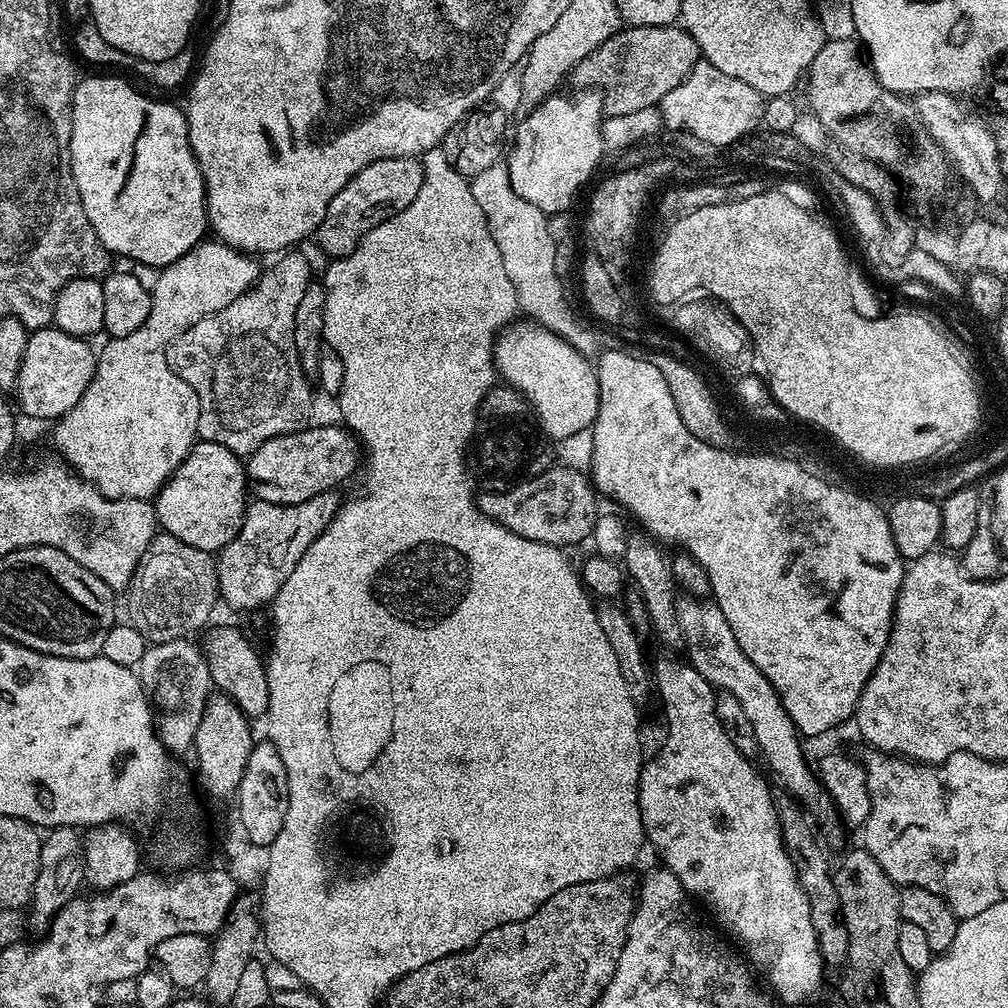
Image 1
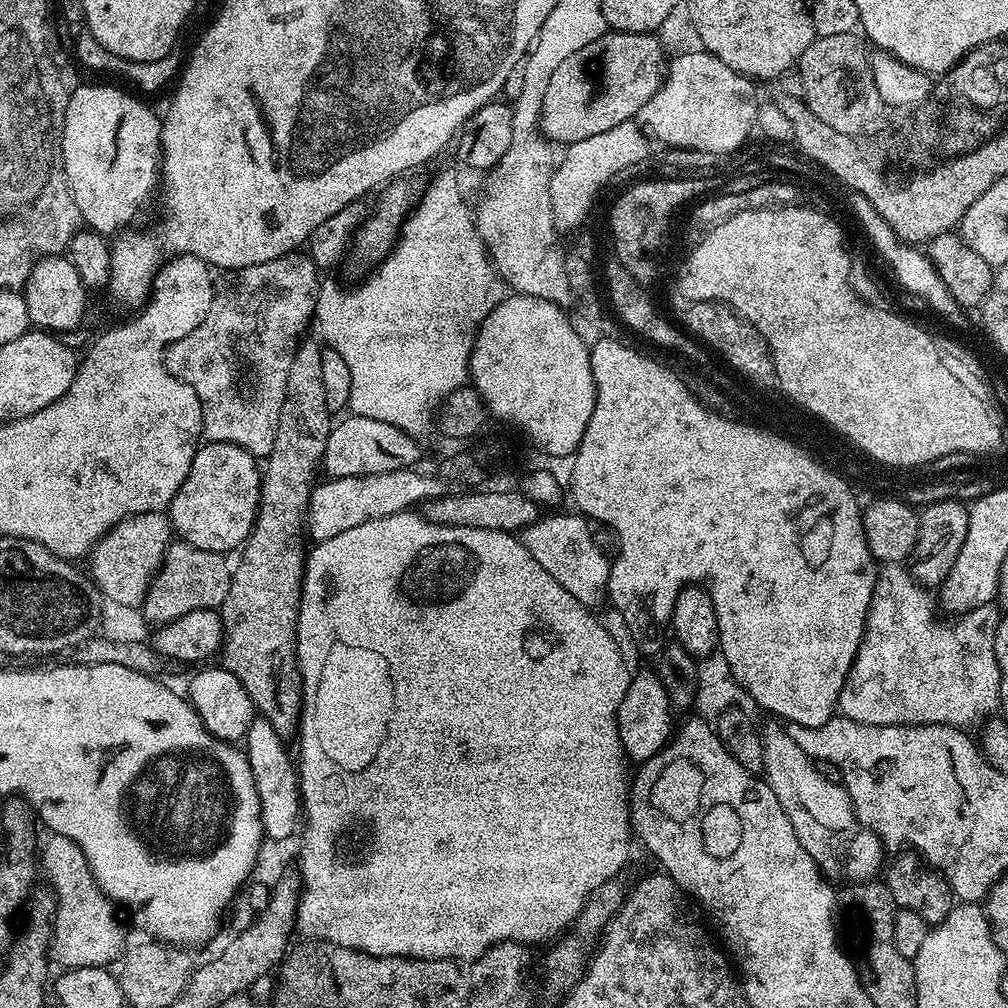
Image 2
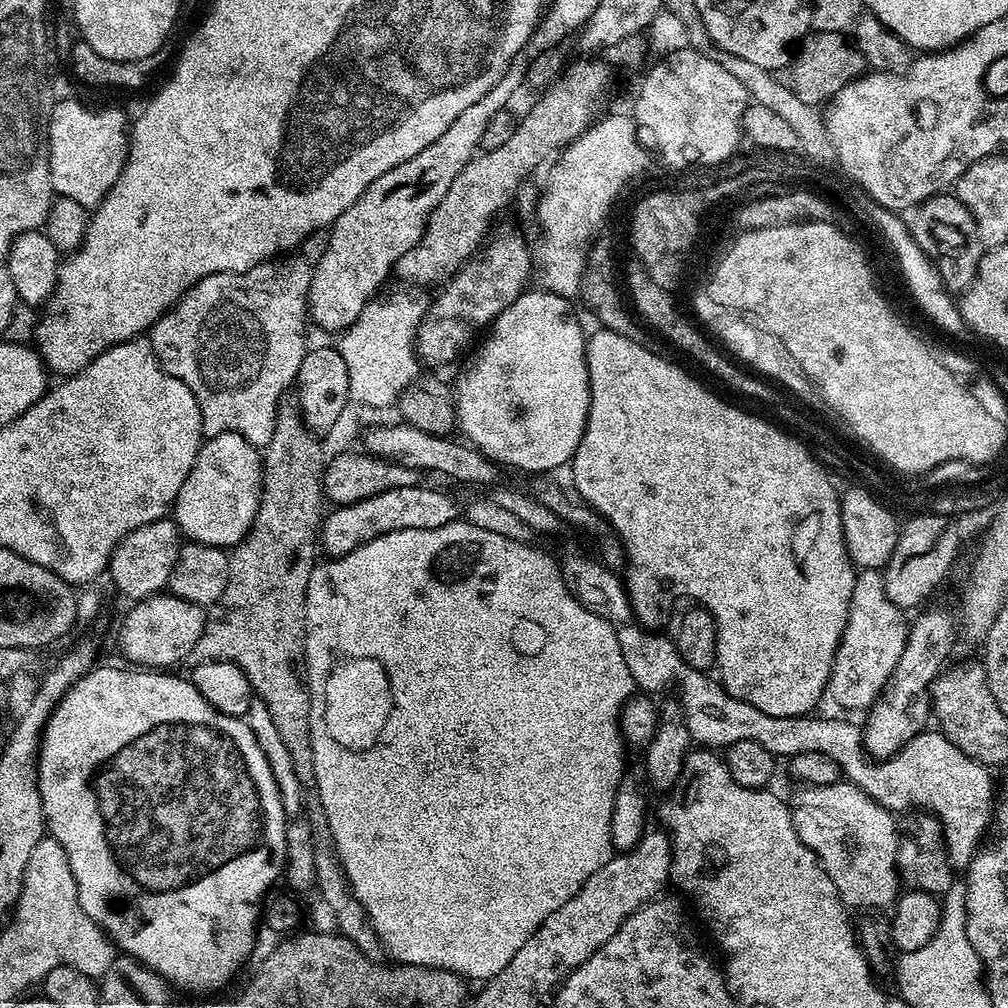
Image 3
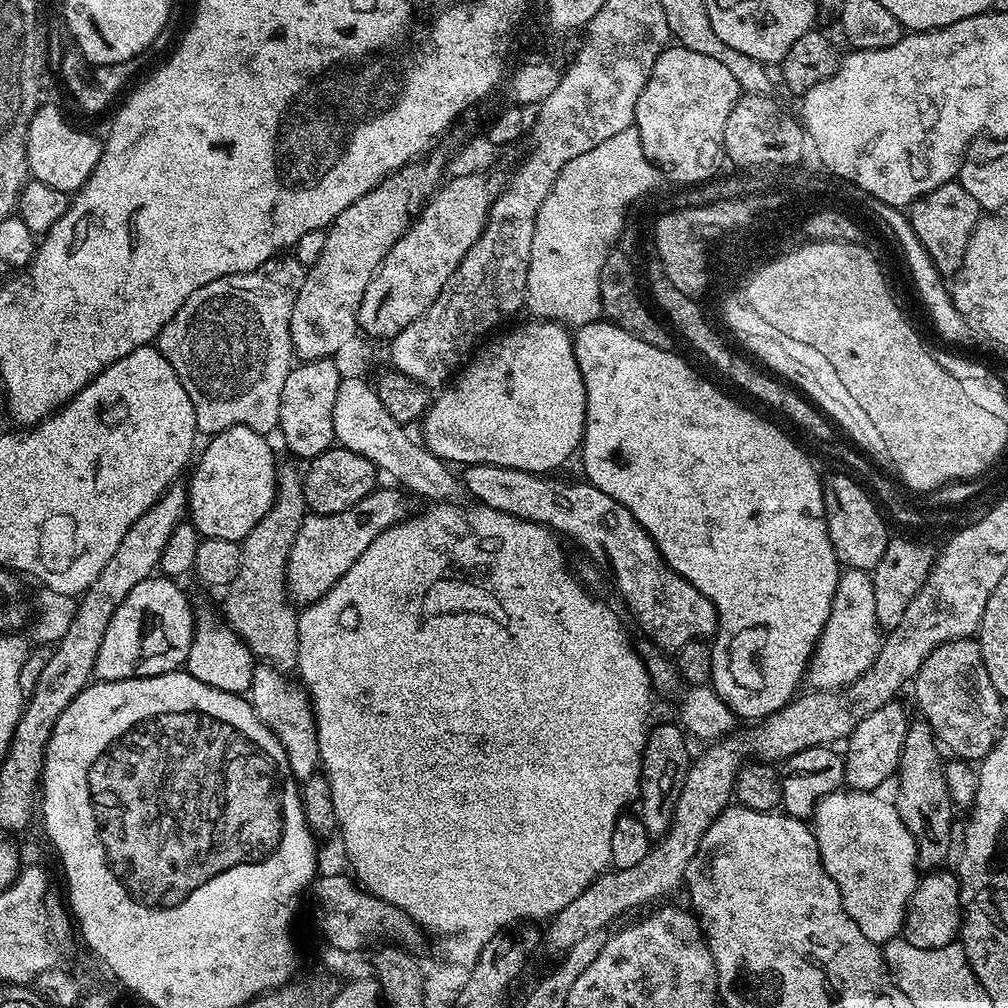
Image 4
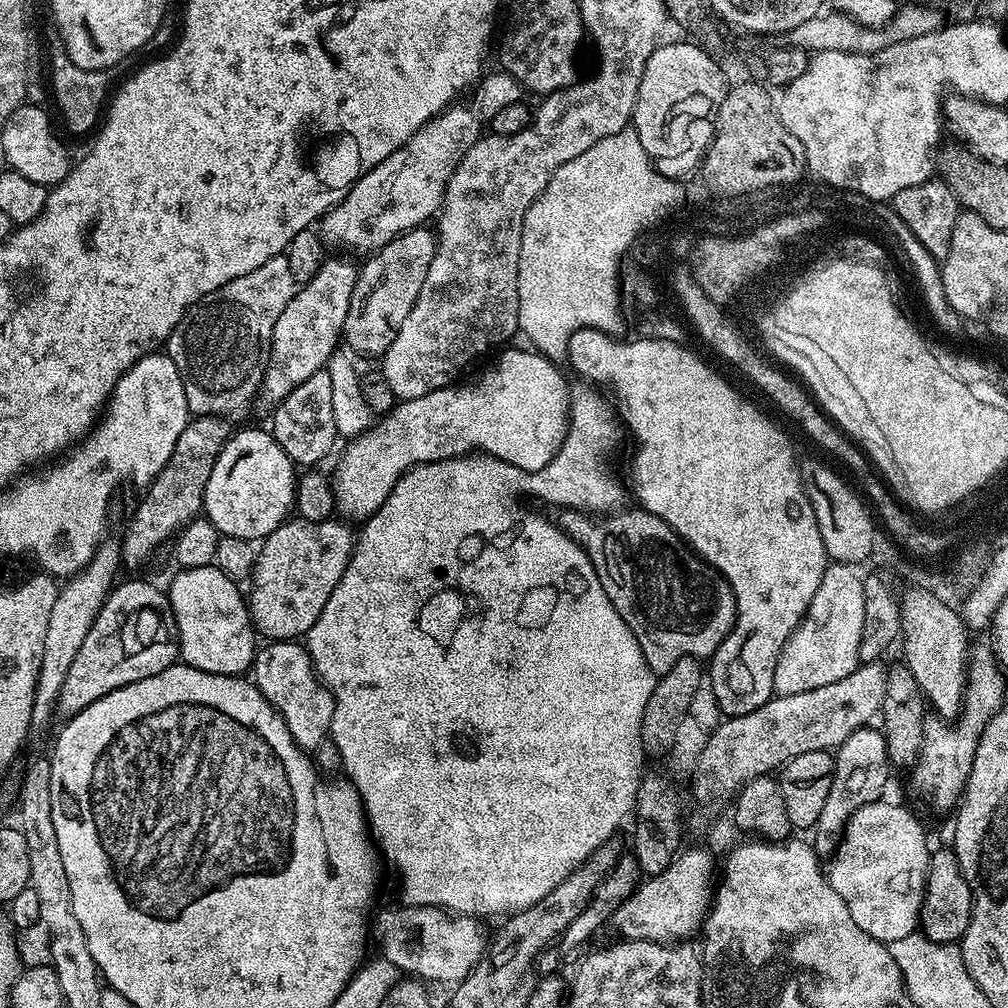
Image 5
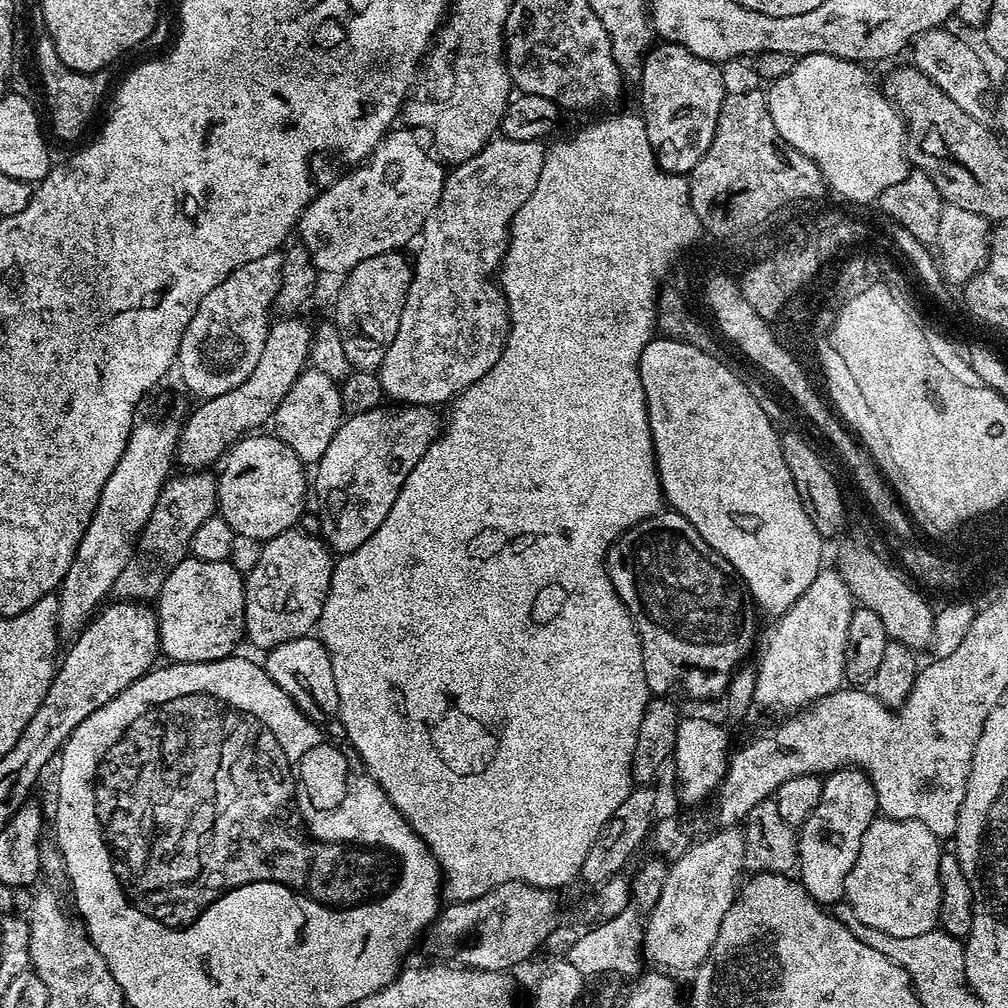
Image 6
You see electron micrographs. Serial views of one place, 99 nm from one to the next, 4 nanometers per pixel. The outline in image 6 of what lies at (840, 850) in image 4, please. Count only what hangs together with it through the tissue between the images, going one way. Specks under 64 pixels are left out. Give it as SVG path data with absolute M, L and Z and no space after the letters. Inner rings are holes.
M877 818L872 821L872 825L866 830L862 838L862 846L858 850L858 858L854 858L854 866L844 883L844 896L846 902L854 910L856 917L866 926L874 926L874 930L882 930L882 934L890 934L894 938L914 938L917 934L926 934L933 931L940 923L940 884L939 884L939 858L942 853L941 841L922 822L913 820L890 820L887 818Z

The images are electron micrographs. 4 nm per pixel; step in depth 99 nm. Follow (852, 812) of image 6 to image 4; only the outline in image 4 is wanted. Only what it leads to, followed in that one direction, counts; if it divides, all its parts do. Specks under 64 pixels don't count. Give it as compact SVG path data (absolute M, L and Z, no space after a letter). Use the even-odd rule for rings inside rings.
M893 699L888 704L882 706L880 710L875 710L874 714L869 717L862 718L862 722L854 729L852 734L848 736L846 745L848 752L843 753L844 758L844 784L853 792L876 792L879 789L879 784L884 784L895 777L900 767L900 755L904 749L906 742L906 730L910 723L910 715L899 704L899 699Z

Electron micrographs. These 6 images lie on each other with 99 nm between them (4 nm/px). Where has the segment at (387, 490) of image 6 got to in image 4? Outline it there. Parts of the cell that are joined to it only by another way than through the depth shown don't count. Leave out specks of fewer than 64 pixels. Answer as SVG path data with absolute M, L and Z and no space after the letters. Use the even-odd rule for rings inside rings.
M532 318L529 319L529 321L529 324L524 324L521 328L516 328L513 332L506 333L505 336L497 335L495 338L492 338L497 338L497 340L489 339L487 343L479 349L479 352L481 351L480 356L479 352L478 354L473 355L471 359L463 365L459 375L443 389L445 392L442 393L437 400L435 397L435 399L429 403L427 412L424 413L422 419L419 421L418 429L420 428L421 434L424 435L424 437L422 437L424 447L428 448L436 456L439 456L441 460L451 462L453 465L460 464L459 466L467 466L470 464L493 464L494 466L513 468L514 470L522 470L523 472L552 474L555 473L555 468L562 467L571 456L575 457L577 455L578 449L581 447L584 439L586 390L584 389L584 379L578 370L576 355L572 349L573 337L570 335L569 329L565 327L565 325L555 320Z

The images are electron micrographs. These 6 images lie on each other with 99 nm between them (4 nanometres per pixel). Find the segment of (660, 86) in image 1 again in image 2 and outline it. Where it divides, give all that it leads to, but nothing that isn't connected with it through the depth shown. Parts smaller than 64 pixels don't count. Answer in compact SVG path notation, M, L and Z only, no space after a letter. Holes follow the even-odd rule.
M609 30L602 38L594 38L590 46L582 46L582 50L570 54L570 58L566 58L566 62L561 62L558 70L554 70L550 86L546 86L546 98L542 100L540 132L545 140L557 145L560 143L561 146L582 142L582 138L594 138L594 134L606 134L606 130L614 130L614 126L622 126L622 122L635 120L642 106L654 98L665 75L666 49L659 35Z

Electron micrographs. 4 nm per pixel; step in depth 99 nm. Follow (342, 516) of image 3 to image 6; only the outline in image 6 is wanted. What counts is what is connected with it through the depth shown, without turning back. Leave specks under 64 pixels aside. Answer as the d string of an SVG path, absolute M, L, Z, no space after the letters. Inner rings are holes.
M298 527L263 541L263 546L258 566L246 573L244 582L244 635L247 643L267 650L274 646L282 646L282 642L307 636L319 625L320 615L328 597L334 553L319 535L311 536L301 532Z

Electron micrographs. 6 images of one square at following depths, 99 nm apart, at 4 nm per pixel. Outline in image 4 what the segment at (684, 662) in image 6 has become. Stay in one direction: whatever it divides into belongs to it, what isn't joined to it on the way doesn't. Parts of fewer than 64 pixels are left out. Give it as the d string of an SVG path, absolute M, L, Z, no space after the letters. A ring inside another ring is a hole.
M470 464L463 469L462 484L480 504L493 508L493 513L513 516L519 520L528 520L532 524L543 524L545 528L561 537L569 536L580 548L588 551L588 556L596 564L605 564L610 575L616 579L616 588L624 599L630 615L636 619L636 624L645 632L647 639L661 650L675 650L686 642L708 638L716 631L716 607L706 598L706 594L699 592L686 578L682 578L675 570L668 567L662 554L656 548L656 543L646 534L646 530L610 494L598 490L594 485L567 484L564 480L552 480L551 475L523 472L513 468L503 468L493 464Z

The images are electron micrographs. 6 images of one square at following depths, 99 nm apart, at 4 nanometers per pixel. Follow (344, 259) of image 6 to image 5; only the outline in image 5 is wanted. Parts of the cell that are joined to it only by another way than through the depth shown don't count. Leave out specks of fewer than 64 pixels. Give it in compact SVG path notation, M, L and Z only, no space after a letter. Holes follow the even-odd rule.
M495 71L489 76L487 73L479 81L478 87L471 93L473 96L469 104L453 103L439 116L427 120L401 148L394 150L394 154L390 154L390 158L374 166L374 170L364 173L358 183L348 191L346 198L342 198L342 202L333 204L332 209L320 217L318 231L321 240L329 249L349 248L352 252L371 254L404 232L427 225L428 219L431 216L433 219L439 213L444 203L444 192L448 188L454 170L460 165L460 159L467 154L470 146L474 146L474 142L478 142L480 137L485 135L486 126L491 125L494 114L498 114L502 106L521 103L522 86L520 83L506 71Z

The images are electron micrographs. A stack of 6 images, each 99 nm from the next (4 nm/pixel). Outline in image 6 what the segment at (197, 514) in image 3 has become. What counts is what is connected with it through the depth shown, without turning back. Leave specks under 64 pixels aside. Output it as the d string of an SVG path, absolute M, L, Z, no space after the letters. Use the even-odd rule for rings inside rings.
M249 434L236 441L223 457L224 469L218 472L216 486L216 499L218 501L219 515L230 522L230 526L238 536L254 538L261 542L274 538L286 530L297 527L300 516L306 511L304 499L310 496L310 480L304 477L306 465L280 441L275 434Z

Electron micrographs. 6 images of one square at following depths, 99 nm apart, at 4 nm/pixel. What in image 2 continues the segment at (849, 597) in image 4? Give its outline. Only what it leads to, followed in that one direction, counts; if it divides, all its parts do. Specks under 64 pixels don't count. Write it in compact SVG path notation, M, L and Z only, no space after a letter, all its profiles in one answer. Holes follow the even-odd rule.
M903 563L886 564L877 571L868 625L840 691L839 715L874 726L949 724L951 728L967 729L975 720L987 721L999 709L1000 667L994 654L994 638L1001 609L995 603L983 604L943 624L936 617L937 601L928 592L931 591L915 580Z

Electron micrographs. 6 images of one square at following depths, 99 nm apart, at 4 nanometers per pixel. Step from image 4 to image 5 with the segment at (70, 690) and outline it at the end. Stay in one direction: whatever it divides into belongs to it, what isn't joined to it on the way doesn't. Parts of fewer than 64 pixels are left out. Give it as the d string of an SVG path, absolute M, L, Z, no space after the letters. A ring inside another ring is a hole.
M218 416L189 419L186 430L182 430L174 446L174 454L170 454L170 462L166 462L155 480L147 485L145 492L148 493L141 498L124 532L124 540L119 541L120 563L125 569L142 567L162 544L168 539L169 543L180 529L201 515L206 482L210 482L210 470L214 470L214 462L230 435L228 424L227 419Z

